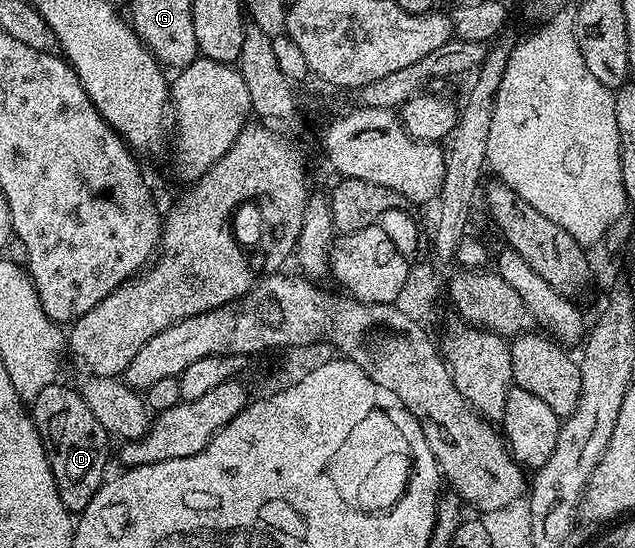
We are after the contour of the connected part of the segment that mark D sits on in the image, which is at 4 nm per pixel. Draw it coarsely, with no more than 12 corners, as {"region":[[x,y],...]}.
{"region":[[77,388],[32,398],[60,503],[77,515],[106,473],[108,434]]}

